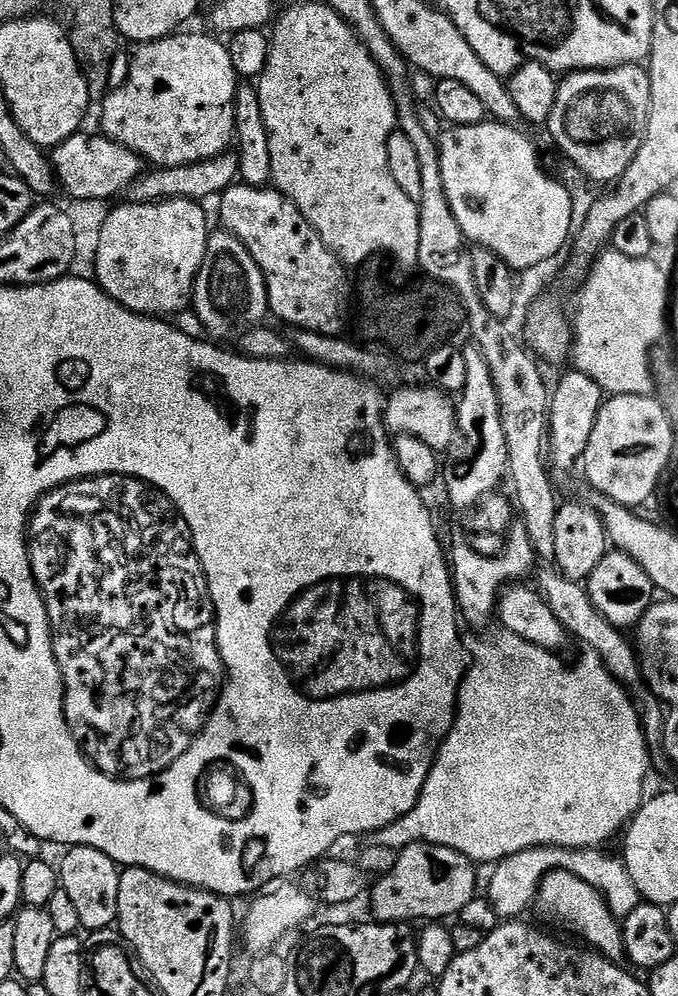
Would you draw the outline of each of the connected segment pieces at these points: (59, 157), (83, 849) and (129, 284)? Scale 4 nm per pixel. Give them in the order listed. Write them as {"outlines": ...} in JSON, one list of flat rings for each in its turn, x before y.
{"outlines":[[[77,134,62,142,58,148,51,149,52,170,61,189,65,188,76,200,108,200,111,196,127,193,128,187,145,171,146,164,137,152,109,140,103,134,84,136]],[[72,846,58,863,60,887,70,894,74,907,78,910,80,927,85,933,102,932,111,929,118,920,118,882,122,871,121,865,114,862,102,850,90,846]],[[161,200,155,204,124,202,121,208,114,209,105,218,100,228,100,237,96,240,95,283,107,296,131,312,139,312,141,316,172,318,168,316,189,307,210,235,204,208,203,203,195,200]]]}

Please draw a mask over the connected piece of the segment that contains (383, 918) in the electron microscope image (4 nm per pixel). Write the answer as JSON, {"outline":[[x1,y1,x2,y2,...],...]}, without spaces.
{"outline":[[411,844,399,849,392,869,370,888,373,921,403,925,404,920,444,922,447,916,459,917,466,902,477,899,476,868,458,850,437,844]]}

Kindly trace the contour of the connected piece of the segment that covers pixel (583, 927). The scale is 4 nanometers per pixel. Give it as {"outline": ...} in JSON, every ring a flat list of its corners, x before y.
{"outline":[[559,870,552,872,540,883,540,893,536,895,536,904,546,919,569,928,576,936,581,936,585,940,583,943,589,949,599,952,607,960,620,962,625,959,624,943,620,933,621,921,604,901,604,895,594,886,582,882,582,878,569,872]]}

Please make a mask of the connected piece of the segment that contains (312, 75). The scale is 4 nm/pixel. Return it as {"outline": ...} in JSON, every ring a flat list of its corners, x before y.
{"outline":[[326,2,296,4,293,8,288,8,283,12,284,9,279,13,278,19,271,29,268,41,270,54,266,58,266,66,256,84,258,102,262,106,262,122,266,122,266,134,270,138,272,184,277,192,281,192,294,202,294,206,298,206,298,210,306,218,306,222,310,222,310,226,314,226,314,230,320,235,322,242,340,259,341,264,359,266,369,260,371,256,387,254,389,257,397,256,397,258,392,257,397,261,405,260,405,262,400,261,405,265,418,265,420,210,417,201,406,198,406,194,402,194,402,189,398,187,398,182,394,182,394,178,390,178,390,170,386,166,386,142,390,138,390,134,397,131,398,117,396,115,397,101,393,97,384,71,374,62,374,58,368,52,365,44,361,42,359,36,356,35,356,31]]}

